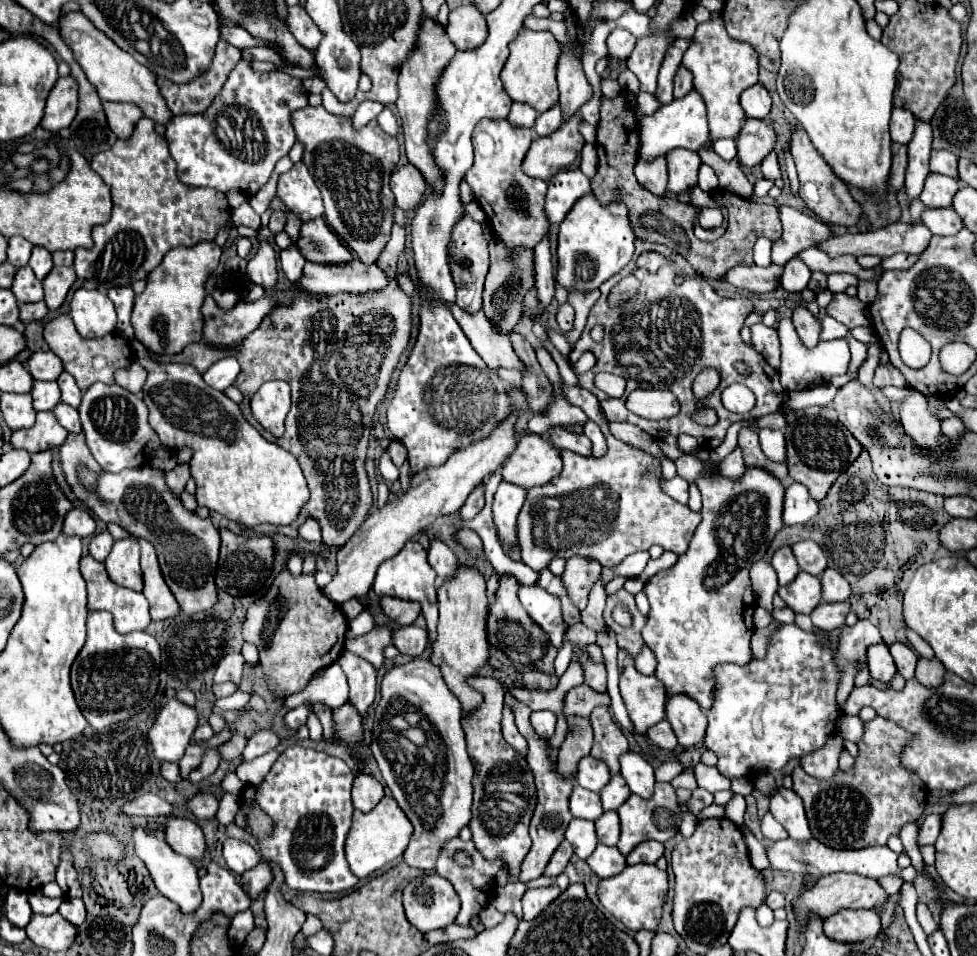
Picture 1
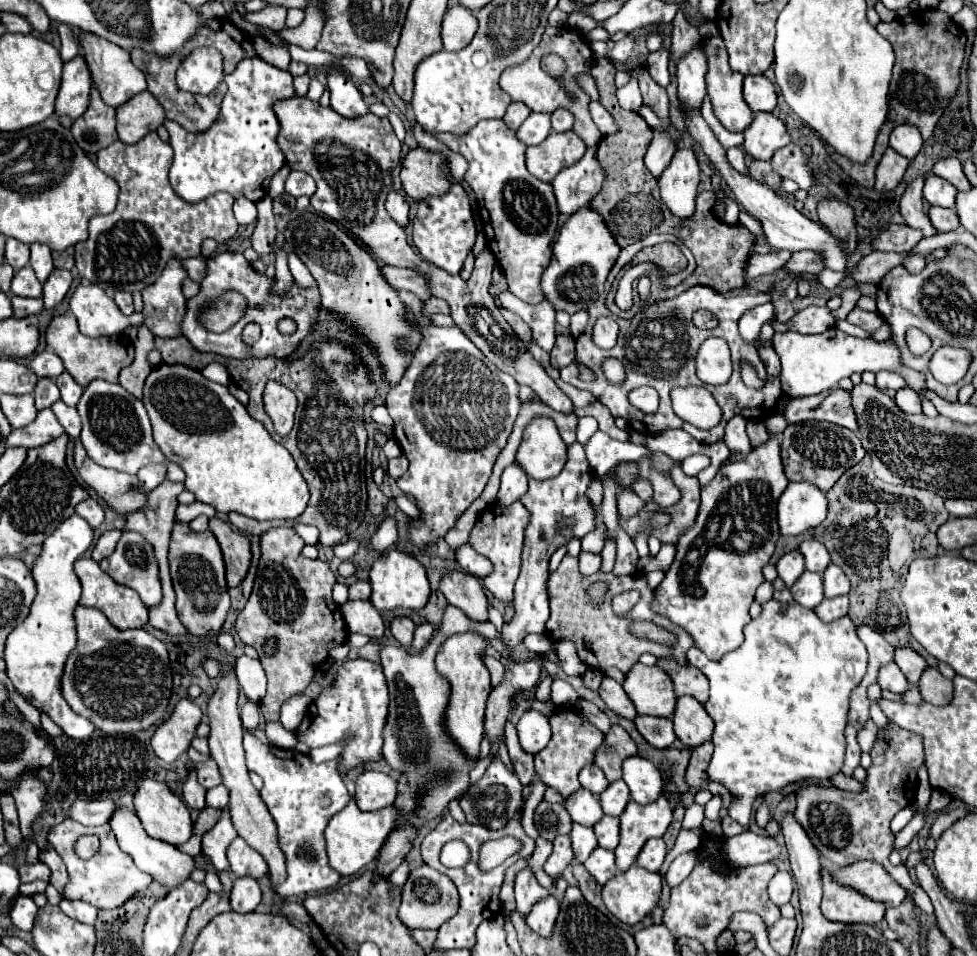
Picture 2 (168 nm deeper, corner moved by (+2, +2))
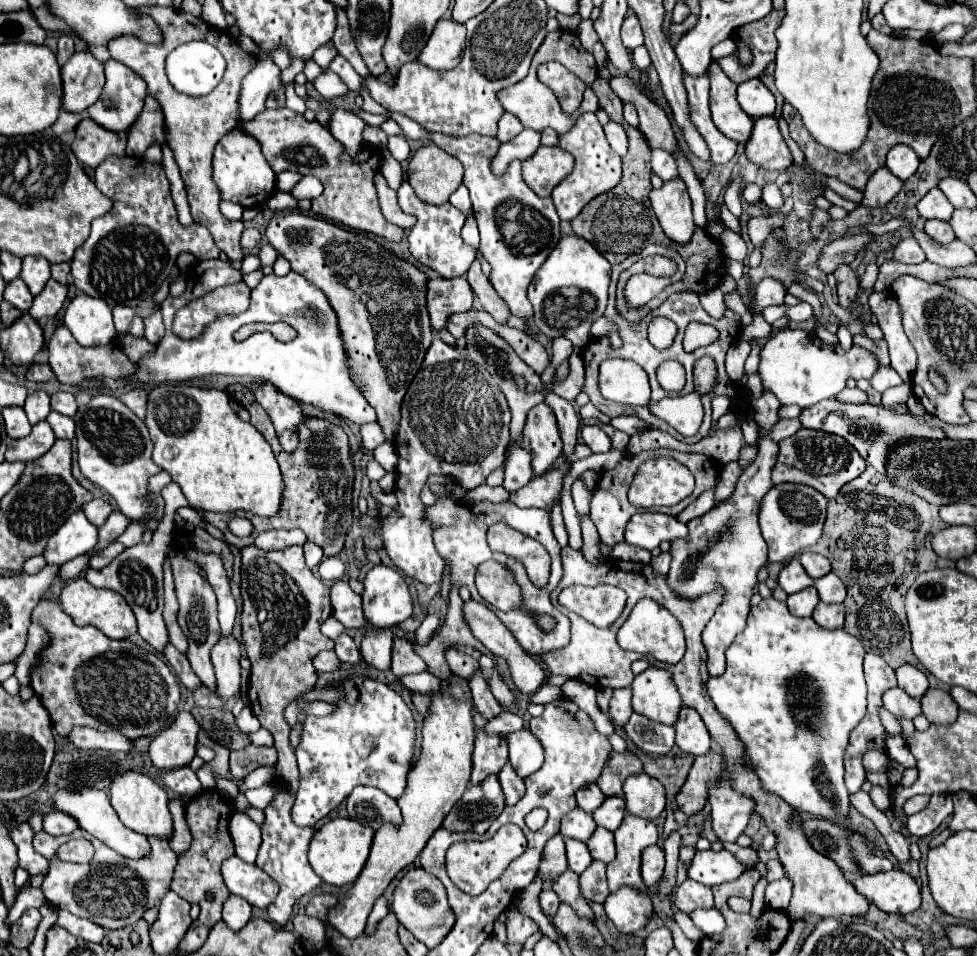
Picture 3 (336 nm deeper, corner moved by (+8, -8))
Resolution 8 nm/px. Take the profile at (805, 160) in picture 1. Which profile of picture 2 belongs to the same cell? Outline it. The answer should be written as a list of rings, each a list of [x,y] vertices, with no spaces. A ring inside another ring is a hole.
[[[823,198],[817,204],[819,220],[821,224],[835,234],[835,238],[843,240],[845,248],[849,252],[855,252],[857,248],[857,232],[855,232],[855,212],[849,204],[837,200],[837,198]]]

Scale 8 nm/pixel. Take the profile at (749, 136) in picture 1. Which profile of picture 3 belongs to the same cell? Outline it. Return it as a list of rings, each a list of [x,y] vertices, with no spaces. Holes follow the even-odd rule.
[[[761,116],[755,120],[753,134],[745,146],[745,154],[751,162],[765,170],[787,170],[793,164],[791,152],[779,132],[777,118]]]

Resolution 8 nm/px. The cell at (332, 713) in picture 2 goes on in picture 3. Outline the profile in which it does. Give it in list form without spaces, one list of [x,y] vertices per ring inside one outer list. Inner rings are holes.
[[[367,676],[343,680],[343,690],[345,696],[335,704],[335,714],[325,718],[309,716],[305,720],[301,744],[295,750],[301,784],[291,814],[297,826],[317,824],[355,786],[379,788],[395,800],[405,792],[405,780],[415,752],[415,720],[409,706],[391,686]]]

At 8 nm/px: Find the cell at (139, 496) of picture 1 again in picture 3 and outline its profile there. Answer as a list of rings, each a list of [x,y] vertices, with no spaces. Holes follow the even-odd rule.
[[[173,550],[169,554],[169,560],[171,560],[171,568],[173,568],[173,576],[175,576],[175,590],[177,590],[177,598],[179,598],[179,626],[183,630],[183,634],[187,636],[189,640],[189,652],[187,652],[187,658],[191,662],[191,668],[193,672],[199,676],[201,684],[205,688],[209,688],[211,692],[215,692],[215,670],[213,670],[213,664],[211,664],[211,648],[215,646],[215,642],[219,640],[221,636],[221,630],[219,630],[219,622],[217,622],[217,596],[211,588],[211,584],[207,582],[205,578],[205,572],[189,562],[183,552],[179,550]]]

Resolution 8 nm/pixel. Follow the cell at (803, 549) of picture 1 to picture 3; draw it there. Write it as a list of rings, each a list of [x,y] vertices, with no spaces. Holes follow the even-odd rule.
[[[801,552],[799,560],[801,560],[803,568],[807,570],[807,574],[809,574],[813,580],[825,576],[825,574],[831,570],[831,562],[829,562],[825,556],[815,554],[815,552]]]

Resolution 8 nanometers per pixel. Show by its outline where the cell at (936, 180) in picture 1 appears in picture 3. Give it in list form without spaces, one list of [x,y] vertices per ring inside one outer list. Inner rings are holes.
[[[933,188],[917,202],[917,210],[923,218],[935,218],[947,222],[955,208],[949,204],[949,200],[945,200],[945,194],[939,188]]]

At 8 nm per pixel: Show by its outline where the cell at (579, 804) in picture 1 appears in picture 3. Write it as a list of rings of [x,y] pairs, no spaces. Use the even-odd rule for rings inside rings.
[[[581,808],[571,810],[561,820],[561,836],[573,838],[573,840],[581,840],[581,842],[587,842],[595,828],[597,828],[597,824],[595,824],[593,816],[587,814],[587,812],[583,812]]]

